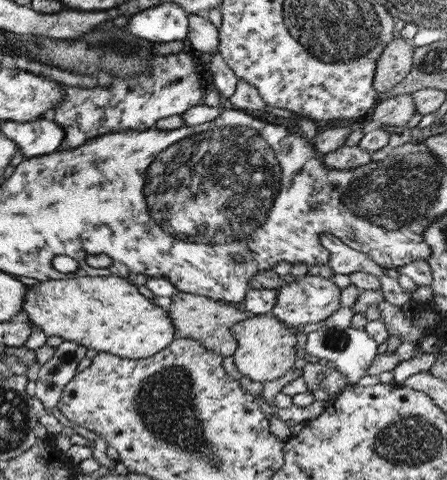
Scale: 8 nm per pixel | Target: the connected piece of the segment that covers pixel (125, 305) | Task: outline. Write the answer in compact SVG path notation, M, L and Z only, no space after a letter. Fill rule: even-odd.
M113 275L80 276L66 278L66 280L36 282L33 286L27 286L21 312L26 313L27 321L31 326L42 330L47 338L58 336L62 338L62 341L76 342L86 349L108 352L120 358L132 360L146 358L170 345L172 340L176 340L176 334L167 312L154 305L150 301L150 295L142 289L138 289L124 277Z

